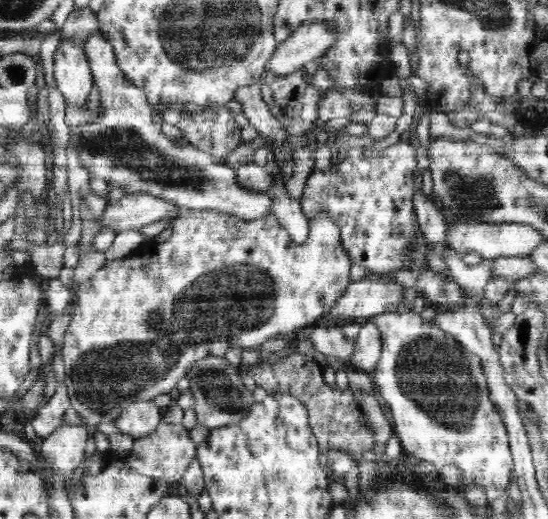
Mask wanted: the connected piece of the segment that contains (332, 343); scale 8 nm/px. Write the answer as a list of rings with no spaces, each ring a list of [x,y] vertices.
[[[341,326],[315,327],[309,335],[314,350],[324,356],[334,356],[348,363],[354,353],[356,339],[346,341]]]

